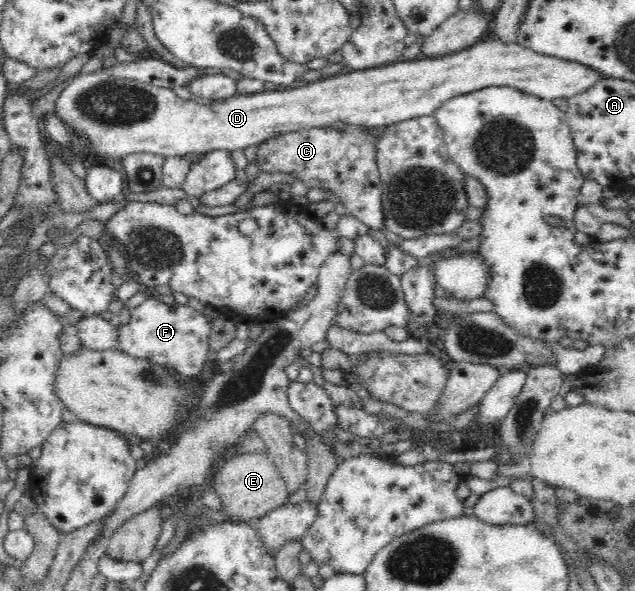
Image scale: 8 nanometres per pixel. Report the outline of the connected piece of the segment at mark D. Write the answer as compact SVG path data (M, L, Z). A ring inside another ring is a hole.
M488 36L487 38L484 38L483 41L476 43L475 45L471 45L469 48L459 50L454 54L447 54L446 56L439 56L437 58L420 57L413 60L405 59L403 62L394 62L393 64L378 66L377 68L355 70L350 73L337 73L336 75L330 77L325 76L323 79L318 79L316 82L298 84L287 89L278 88L276 90L271 90L271 93L267 93L267 91L265 91L265 93L254 94L238 93L237 95L233 95L225 100L212 101L206 105L200 105L195 102L194 99L182 99L179 95L177 95L177 93L173 92L171 88L159 87L143 83L142 81L133 81L131 79L125 79L124 77L115 77L114 75L110 75L109 73L105 73L100 70L91 73L81 73L80 75L73 76L70 80L63 84L62 91L59 93L57 101L55 101L55 114L57 114L57 116L65 122L65 124L71 126L71 128L73 128L79 136L89 139L89 141L91 141L91 145L93 145L93 149L97 149L97 153L99 153L99 155L105 155L105 157L115 157L115 159L117 159L117 157L125 158L127 155L135 153L139 153L141 155L151 153L153 155L169 158L186 156L189 153L204 154L205 152L213 150L229 150L232 152L238 149L245 149L251 145L260 146L263 144L263 141L267 141L267 139L271 139L271 137L277 137L277 135L285 135L285 133L299 131L299 129L311 129L313 127L333 125L336 121L343 121L343 123L347 123L348 125L366 125L366 127L369 128L377 128L381 125L387 126L399 121L407 121L415 117L433 115L435 110L439 109L439 106L443 102L449 101L451 97L457 97L459 94L471 93L475 90L485 89L486 87L491 86L507 86L520 89L522 92L531 93L531 95L535 95L541 99L553 100L561 99L561 97L569 99L569 97L573 97L575 95L579 95L579 93L583 93L583 91L587 91L587 89L589 89L592 85L599 83L599 81L603 81L605 78L606 76L599 74L599 72L595 72L595 69L585 64L580 64L579 62L571 60L559 59L553 56L543 56L540 53L535 53L532 49L527 49L526 47L519 45L518 43L506 43L498 38Z

